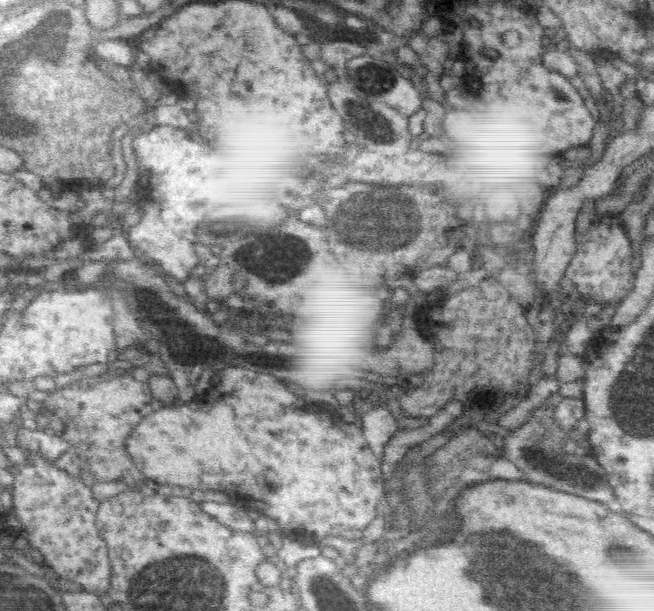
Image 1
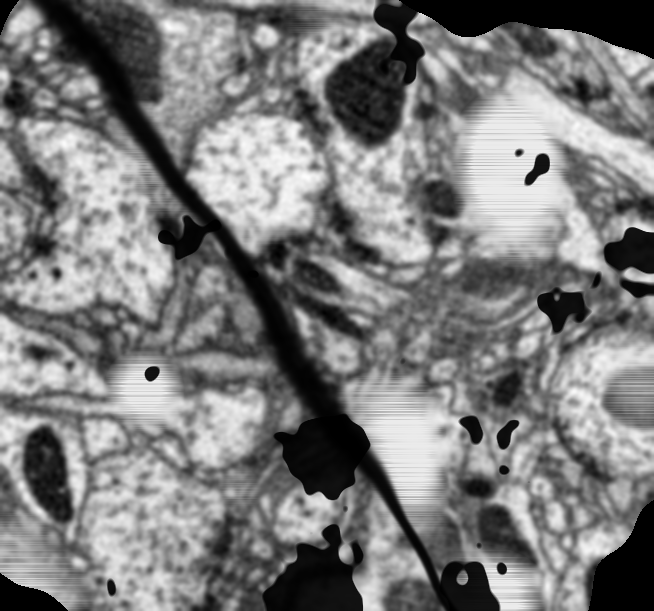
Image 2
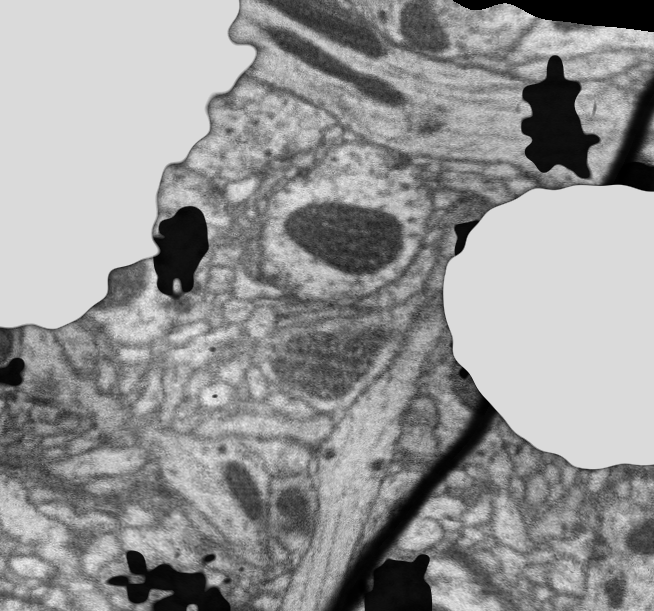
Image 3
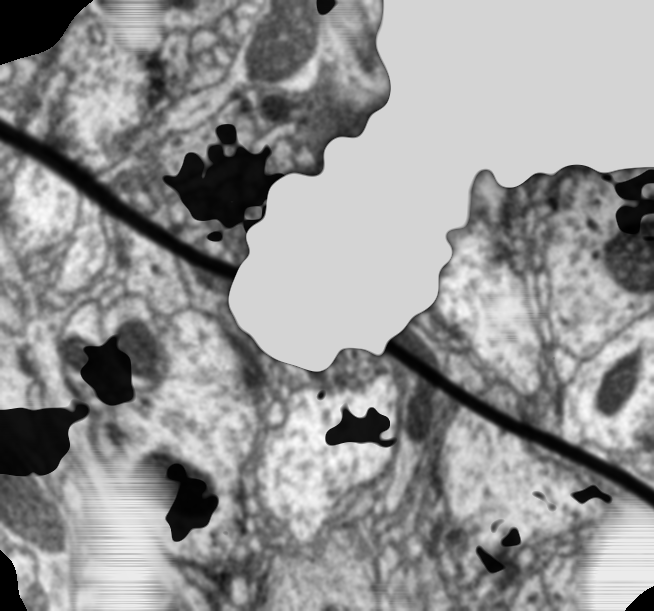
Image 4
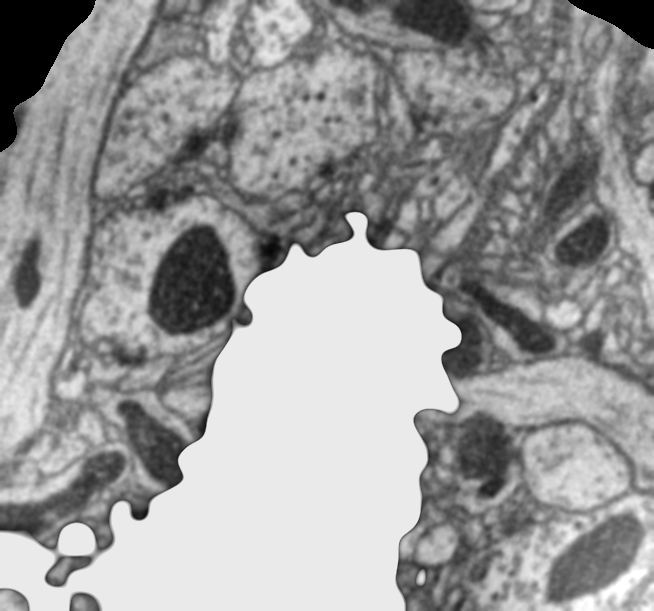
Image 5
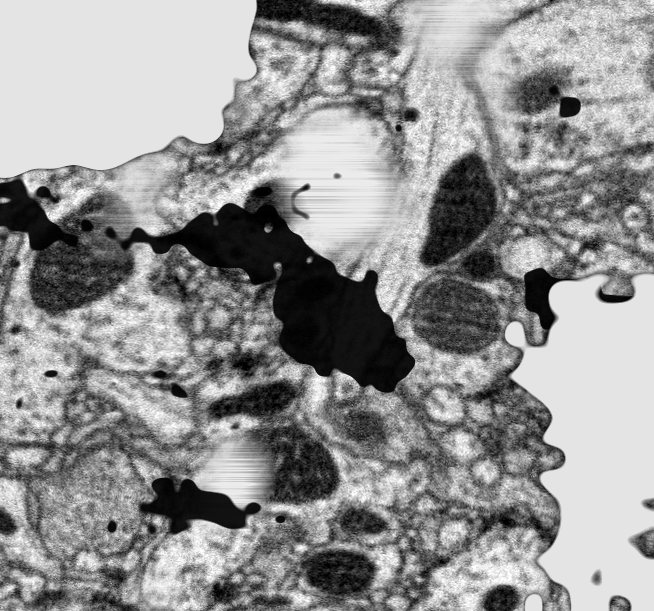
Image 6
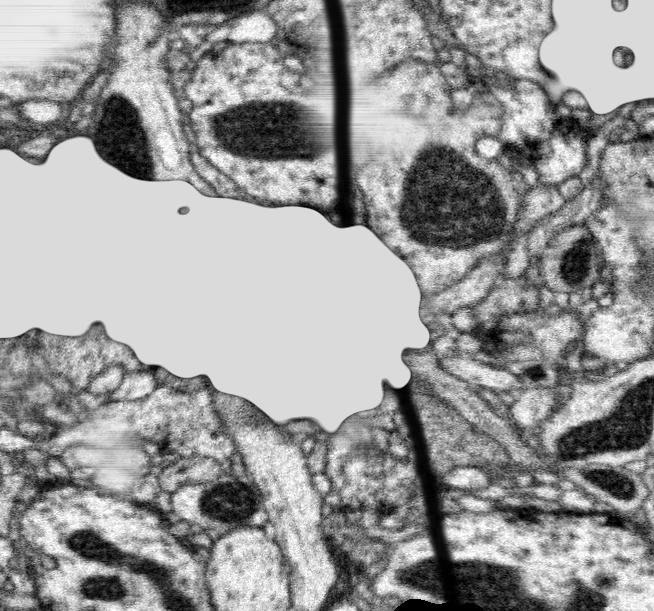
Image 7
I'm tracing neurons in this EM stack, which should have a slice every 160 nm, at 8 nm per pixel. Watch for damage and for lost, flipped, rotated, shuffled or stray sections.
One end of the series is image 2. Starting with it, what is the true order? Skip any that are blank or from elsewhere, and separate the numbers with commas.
2, 4, 1, 6, 7, 3, 5

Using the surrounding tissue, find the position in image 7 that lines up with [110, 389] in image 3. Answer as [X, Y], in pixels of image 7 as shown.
[448, 304]

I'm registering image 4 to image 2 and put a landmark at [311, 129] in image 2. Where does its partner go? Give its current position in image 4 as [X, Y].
[245, 479]

